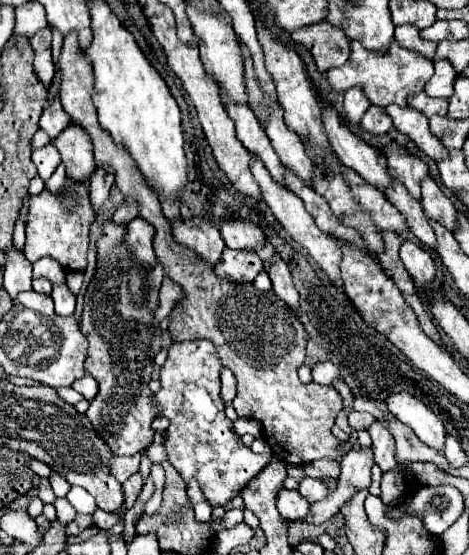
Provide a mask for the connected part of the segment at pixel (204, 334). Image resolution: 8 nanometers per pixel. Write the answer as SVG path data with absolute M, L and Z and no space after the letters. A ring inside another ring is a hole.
M64 38L60 72L60 100L64 112L70 116L72 124L78 124L90 134L96 166L112 170L124 200L136 202L140 210L138 216L154 226L154 254L164 266L164 276L176 282L184 292L182 300L168 316L168 332L172 342L210 340L216 346L222 364L230 368L238 380L238 392L232 402L236 414L254 418L262 424L262 436L278 460L296 466L304 466L320 458L332 458L340 462L342 456L336 454L340 440L334 438L330 430L336 414L342 410L342 396L330 386L320 386L316 382L302 384L298 380L296 372L304 362L306 348L306 330L298 316L292 314L292 310L288 310L288 306L284 306L284 302L280 302L272 290L268 294L260 294L254 284L232 286L230 282L216 282L214 270L208 270L208 266L204 266L204 262L200 262L192 250L184 250L182 246L174 244L170 222L164 218L158 198L148 194L148 188L144 182L140 182L140 174L136 174L136 166L132 166L132 158L128 158L128 152L120 150L120 146L112 146L112 138L104 134L96 120L96 106L92 102L92 64L84 54L78 52L76 38Z

